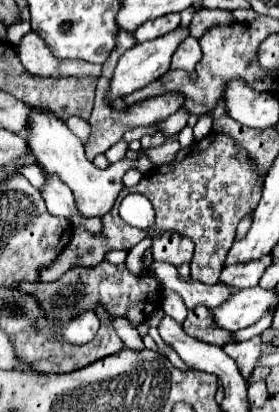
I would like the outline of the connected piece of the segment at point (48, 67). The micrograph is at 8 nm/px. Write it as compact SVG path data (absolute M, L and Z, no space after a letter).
M23 36L17 44L17 56L27 72L35 76L99 76L101 66L89 62L61 62L57 60L45 42L37 36Z

